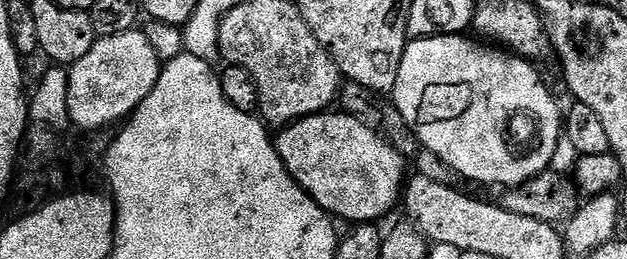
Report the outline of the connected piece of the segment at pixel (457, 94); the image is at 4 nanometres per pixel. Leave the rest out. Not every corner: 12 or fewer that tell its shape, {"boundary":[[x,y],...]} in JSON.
{"boundary":[[411,40],[393,103],[464,181],[551,168],[565,120],[536,65]]}

